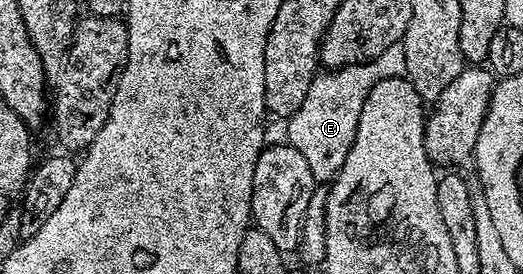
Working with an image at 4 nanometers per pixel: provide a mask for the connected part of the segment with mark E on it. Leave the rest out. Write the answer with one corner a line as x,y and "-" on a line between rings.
397,45
385,48
385,52
381,52
381,56
377,56
372,62
340,66
330,72
323,72
327,74
320,73
313,80
309,88
309,96
301,100
301,108
297,108
297,112
286,119
285,126
287,126
286,141
297,152
301,152
301,156
305,156
305,161
309,164
309,172
313,172
316,183
330,183
338,176
339,170
345,164
345,156
349,156
349,148
357,136
357,124
361,120
361,108
365,104
367,93
381,80
400,77
406,69
403,47

